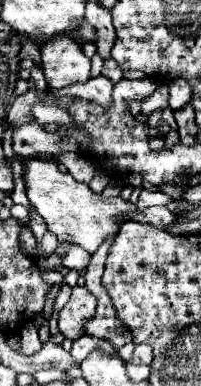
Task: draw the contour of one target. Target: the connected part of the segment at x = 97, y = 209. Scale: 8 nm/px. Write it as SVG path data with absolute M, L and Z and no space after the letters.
M26 158L22 160L22 166L26 196L30 204L36 206L36 212L44 218L48 230L58 236L58 242L70 238L70 242L80 244L92 254L106 236L116 236L124 216L136 210L132 202L124 202L122 198L106 198L102 194L94 194L88 184L76 182L68 172L62 174L54 160Z

